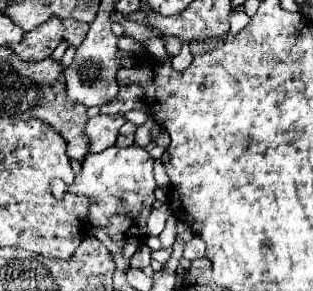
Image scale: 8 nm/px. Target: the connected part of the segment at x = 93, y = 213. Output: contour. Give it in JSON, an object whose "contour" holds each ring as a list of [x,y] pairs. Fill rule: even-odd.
{"contour":[[[108,147],[102,153],[88,153],[82,161],[82,169],[76,175],[72,185],[64,181],[54,181],[50,193],[56,199],[64,195],[82,195],[90,201],[88,207],[88,223],[92,229],[106,229],[110,239],[124,245],[130,239],[146,239],[146,219],[152,211],[154,203],[154,175],[152,175],[154,159],[148,155],[144,147]]]}

